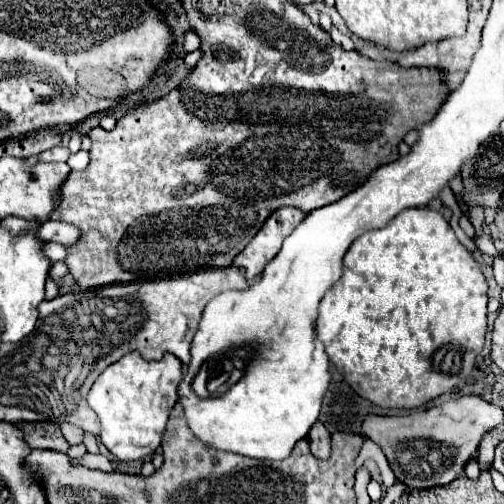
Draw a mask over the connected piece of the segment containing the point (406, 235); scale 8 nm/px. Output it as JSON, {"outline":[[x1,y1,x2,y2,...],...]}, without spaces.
{"outline":[[410,208,410,210,400,212,388,226,378,228,378,230,368,230,366,234,356,238,356,242,352,242,352,246,348,248,348,252,344,256,342,278,320,300,318,338,326,346,326,354,328,354,330,362,338,368,338,372,346,378,346,382,362,398,366,398,382,408,418,408,418,406,430,402,432,398,454,390,458,386,458,382,462,382,472,372,476,356,484,348,486,312,488,312,486,310,486,302,488,302,486,292,488,292,488,282,486,282,480,266,476,264,472,254,462,246,462,242,456,238,456,234,450,228,450,224,446,222,446,218,440,212,430,210,430,208]]}

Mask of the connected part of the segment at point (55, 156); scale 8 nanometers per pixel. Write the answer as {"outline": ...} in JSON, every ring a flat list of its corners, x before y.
{"outline":[[56,146,56,148,48,150,48,152,42,152,42,154,38,156,38,162,66,162,68,156,70,156,70,150,68,150,68,148]]}

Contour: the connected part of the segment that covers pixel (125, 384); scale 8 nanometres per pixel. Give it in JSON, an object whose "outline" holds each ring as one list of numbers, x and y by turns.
{"outline":[[138,352,126,354,98,376,86,400,100,418,98,438,118,460,140,460,156,452,170,410,178,400,178,384,182,378,182,362,176,356,166,354,162,360,146,362]]}

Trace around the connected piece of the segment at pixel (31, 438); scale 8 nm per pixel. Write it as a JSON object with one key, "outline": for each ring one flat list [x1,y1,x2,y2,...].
{"outline":[[20,422,16,426,24,434,24,440,30,448,48,448,56,452,68,452,70,448,60,432,60,426,54,422]]}

